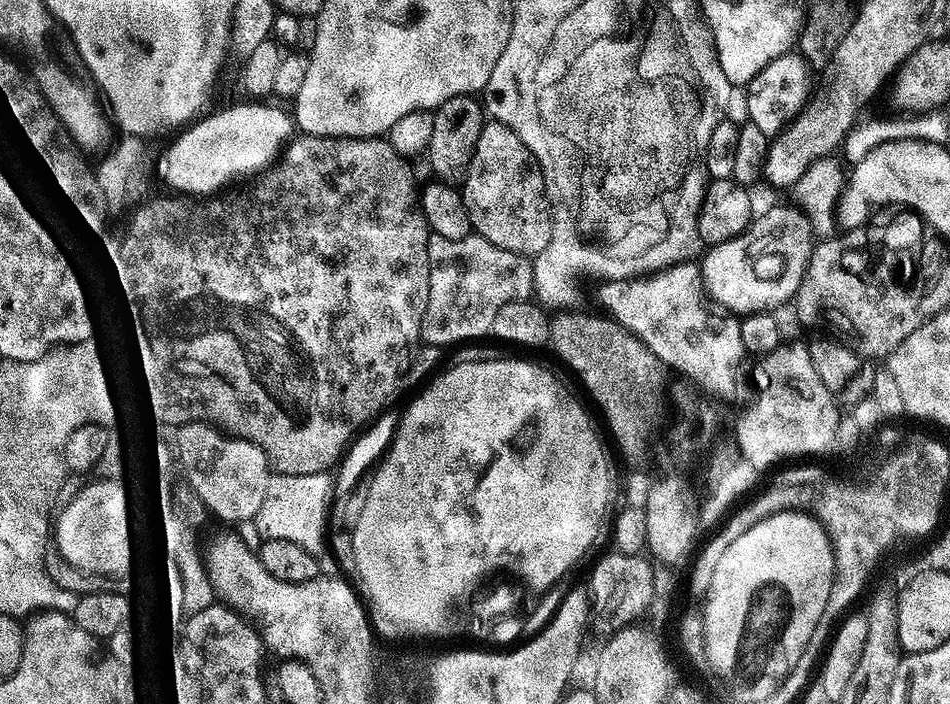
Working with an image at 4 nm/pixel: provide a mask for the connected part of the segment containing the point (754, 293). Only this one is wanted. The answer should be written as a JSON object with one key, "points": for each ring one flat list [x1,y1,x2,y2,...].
{"points":[[795,203,780,204,761,216,759,213,741,236,735,236,721,244,713,244,703,253,698,265,704,279,704,288,721,308,737,317,743,318,752,312,772,312,795,297,806,274,813,247,814,235,807,214]]}

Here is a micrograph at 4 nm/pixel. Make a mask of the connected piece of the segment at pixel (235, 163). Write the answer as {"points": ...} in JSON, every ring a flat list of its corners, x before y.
{"points":[[268,102,252,103,256,104,232,104,221,112,209,111,201,115,177,135,181,136,165,150,164,156,162,152,162,159,158,164,158,176,176,191,173,193,183,194,188,198,208,198,227,189,224,187,231,180,240,180,243,176,255,177,279,161,286,145,294,136,293,117,287,111,284,113,282,109,275,108,272,104,264,104]]}

